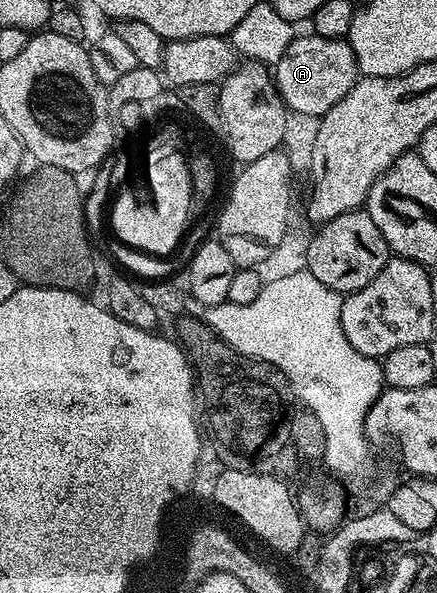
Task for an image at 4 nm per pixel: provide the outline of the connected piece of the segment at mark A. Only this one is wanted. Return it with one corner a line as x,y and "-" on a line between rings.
313,33
299,34
288,45
288,53
273,68
274,83
287,108
298,115
320,117
336,105
360,78
357,59
346,39
329,39

